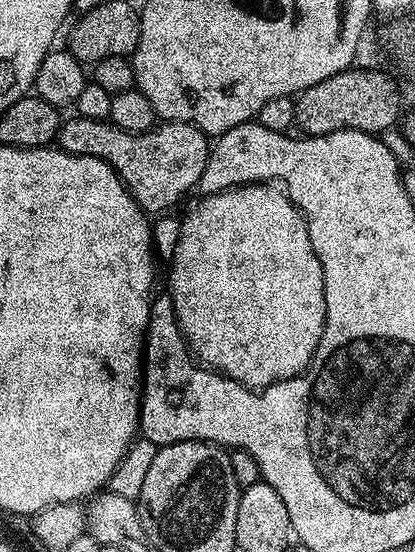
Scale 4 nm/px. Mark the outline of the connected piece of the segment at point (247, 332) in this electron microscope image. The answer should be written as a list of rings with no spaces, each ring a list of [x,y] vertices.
[[[275,182],[243,184],[240,188],[226,188],[224,192],[204,195],[202,199],[203,201],[187,217],[182,217],[177,246],[169,257],[171,269],[167,272],[168,289],[166,288],[166,291],[173,302],[175,317],[179,323],[179,329],[183,331],[183,336],[187,340],[188,349],[193,353],[198,363],[218,372],[221,376],[228,376],[230,380],[244,384],[246,388],[262,390],[271,384],[301,375],[315,356],[327,317],[323,271],[321,262],[313,250],[313,242],[309,238],[307,220],[286,191]]]

